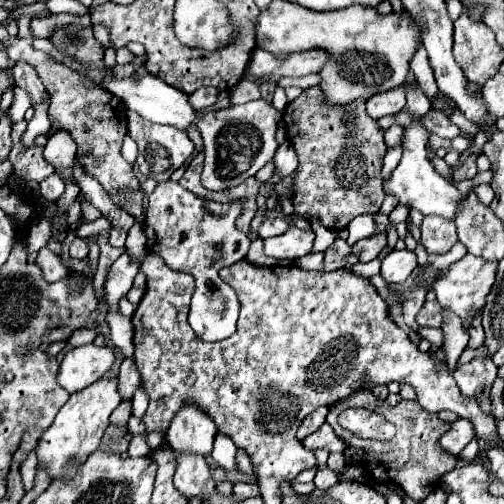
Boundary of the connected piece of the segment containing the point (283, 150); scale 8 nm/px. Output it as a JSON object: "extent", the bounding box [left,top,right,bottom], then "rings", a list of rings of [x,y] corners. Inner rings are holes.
{"extent":[275,142,297,176],"rings":[[[283,142],[275,156],[275,174],[277,176],[291,176],[297,168],[297,154],[293,152],[293,146],[289,142]]]}

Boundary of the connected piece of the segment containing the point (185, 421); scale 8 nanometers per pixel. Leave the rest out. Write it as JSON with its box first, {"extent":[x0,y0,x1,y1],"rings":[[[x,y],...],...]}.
{"extent":[167,406,217,456],"rings":[[[185,406],[173,418],[167,430],[167,440],[171,448],[179,454],[193,452],[193,454],[209,456],[213,450],[215,434],[217,428],[207,414],[203,414],[195,406]]]}

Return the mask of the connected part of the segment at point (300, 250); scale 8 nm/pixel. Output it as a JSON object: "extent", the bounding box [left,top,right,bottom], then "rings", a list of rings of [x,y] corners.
{"extent":[265,226,315,260],"rings":[[[291,226],[285,234],[265,240],[265,254],[277,260],[283,260],[283,258],[297,260],[301,256],[311,254],[313,242],[315,242],[313,230],[299,230]]]}

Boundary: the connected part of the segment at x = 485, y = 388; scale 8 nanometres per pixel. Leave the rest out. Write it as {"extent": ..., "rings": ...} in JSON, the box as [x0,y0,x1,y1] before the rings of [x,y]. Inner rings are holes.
{"extent":[453,358,497,414],"rings":[[[475,358],[473,362],[455,368],[453,374],[455,374],[459,390],[465,396],[475,398],[487,414],[493,414],[489,390],[491,390],[493,380],[497,378],[497,366],[493,366],[493,362],[489,362],[489,358]]]}

